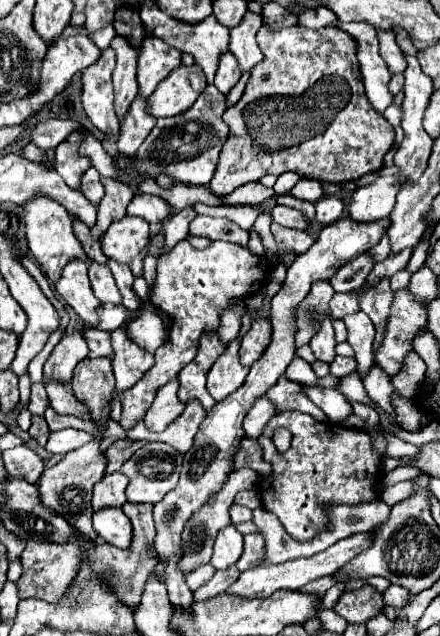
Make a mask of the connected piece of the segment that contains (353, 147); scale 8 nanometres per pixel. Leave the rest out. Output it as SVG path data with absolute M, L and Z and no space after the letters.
M263 23L257 33L257 43L265 59L255 65L255 69L251 69L243 97L223 113L223 121L229 127L229 137L219 153L215 177L209 183L209 187L215 189L215 195L225 197L233 189L249 181L259 181L265 173L271 171L275 171L275 175L293 171L319 183L347 183L357 181L367 173L379 171L383 167L385 153L393 145L395 131L387 119L371 107L363 91L355 55L355 39L335 25L307 29L297 23L291 27L269 29L269 25Z

